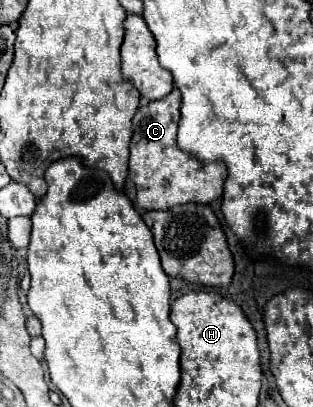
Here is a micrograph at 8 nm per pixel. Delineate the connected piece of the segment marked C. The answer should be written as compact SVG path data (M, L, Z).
M174 87L166 97L150 101L134 115L134 137L130 143L130 179L138 191L138 207L144 211L170 209L180 203L214 203L222 197L226 181L224 163L202 163L182 153L176 145L180 119L180 91Z

